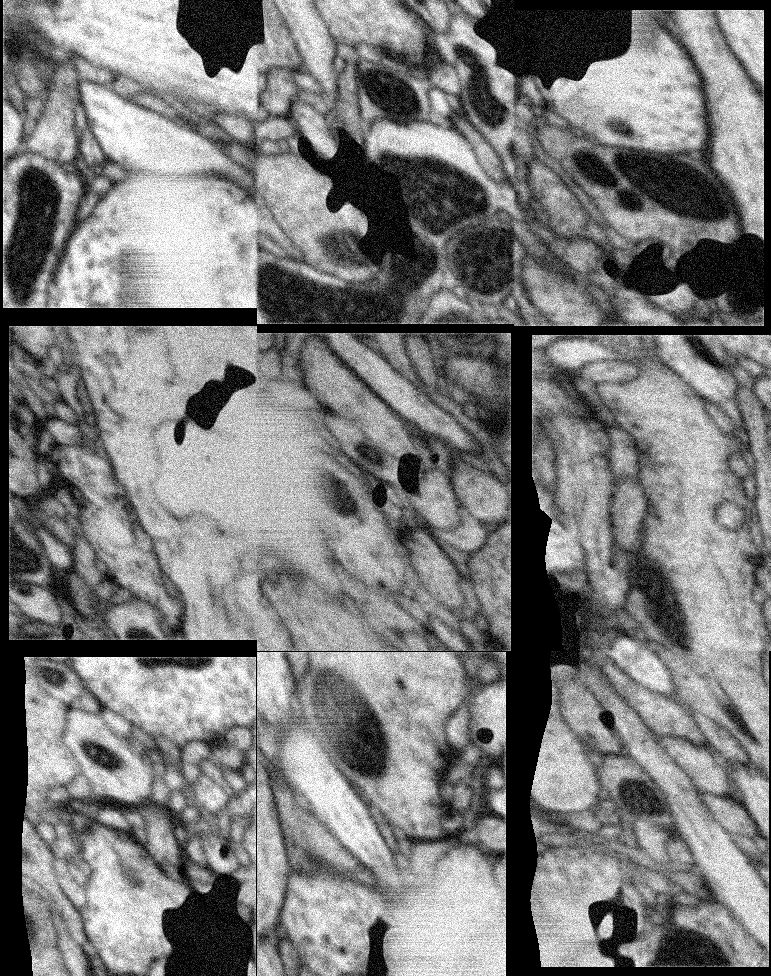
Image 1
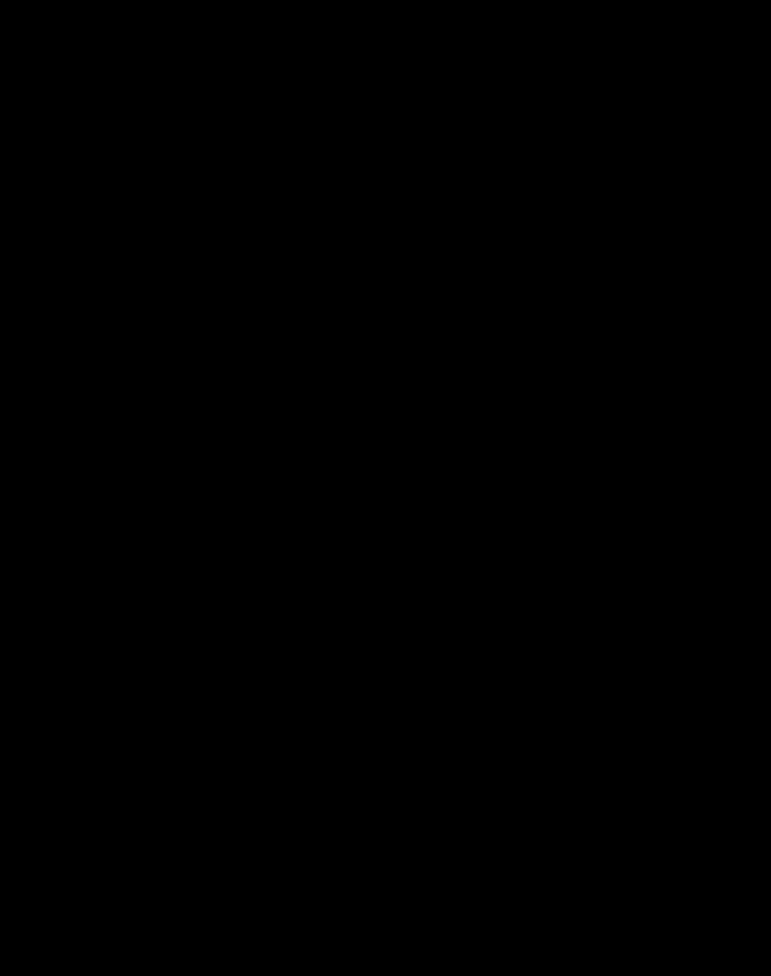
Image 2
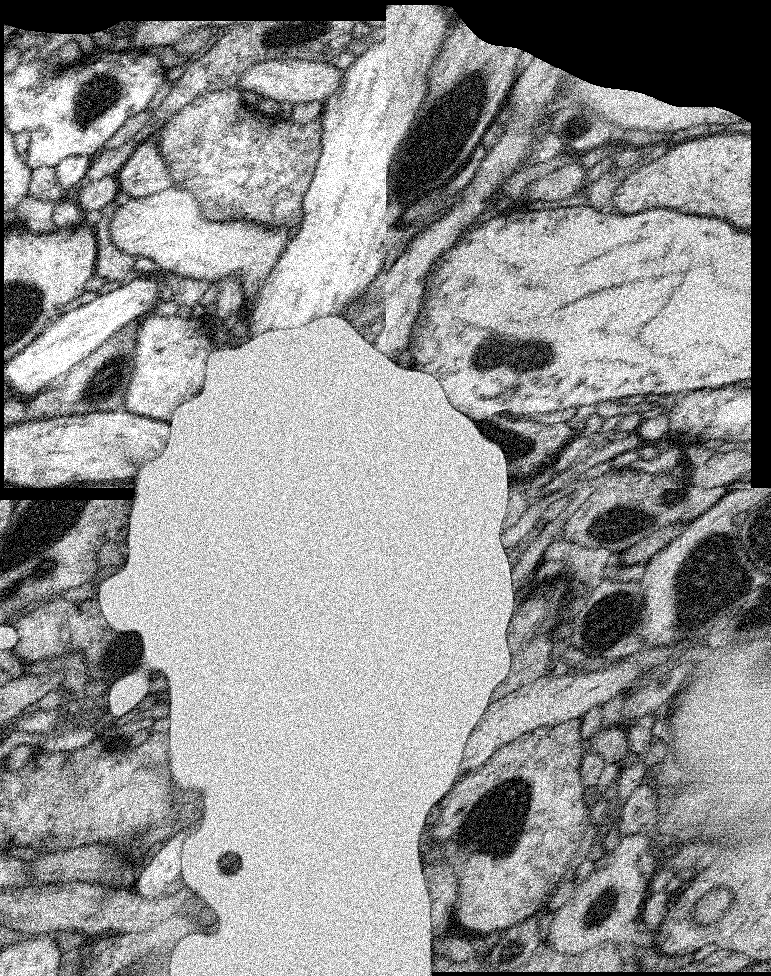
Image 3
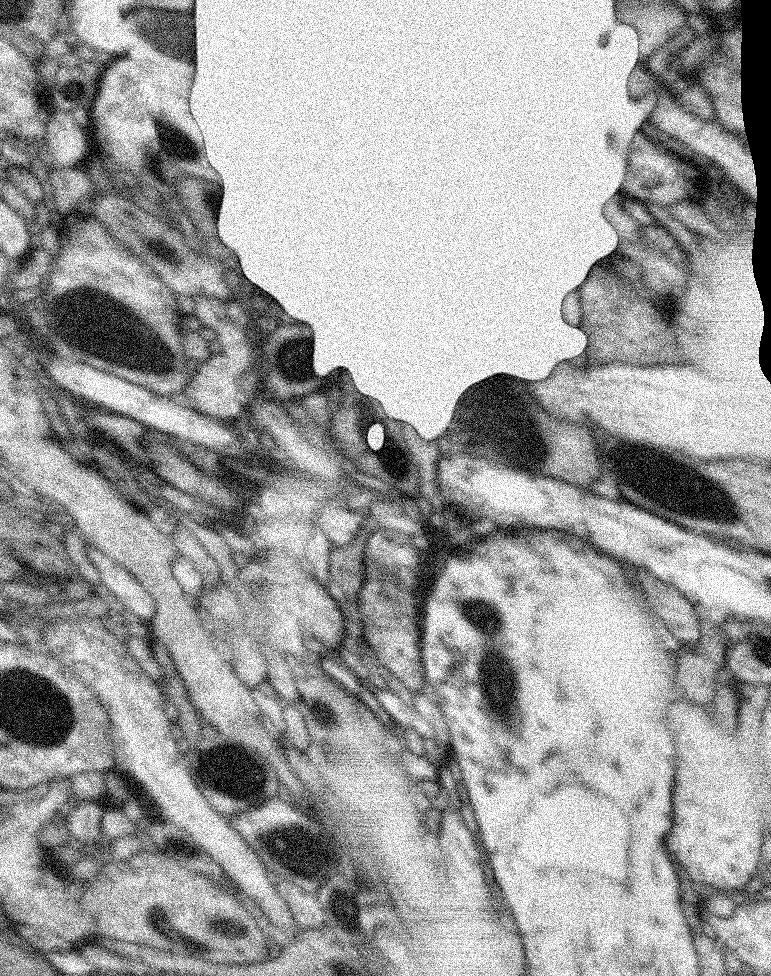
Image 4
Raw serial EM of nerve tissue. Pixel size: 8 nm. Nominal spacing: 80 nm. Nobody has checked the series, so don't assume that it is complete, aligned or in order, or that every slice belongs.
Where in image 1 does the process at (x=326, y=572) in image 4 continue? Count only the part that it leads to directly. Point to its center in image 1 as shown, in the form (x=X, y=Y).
(x=470, y=538)

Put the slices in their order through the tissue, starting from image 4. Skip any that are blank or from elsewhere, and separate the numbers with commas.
4, 3, 1

